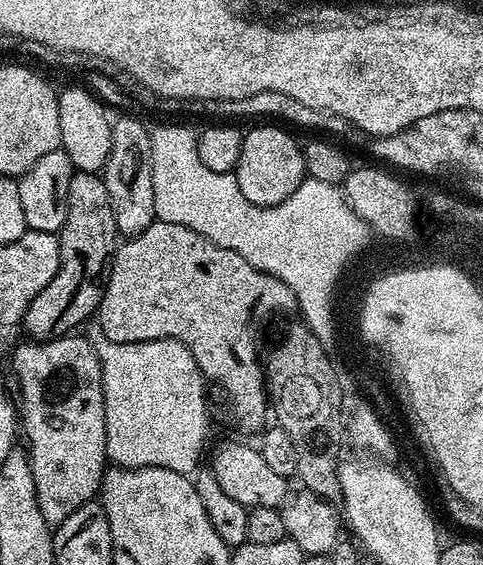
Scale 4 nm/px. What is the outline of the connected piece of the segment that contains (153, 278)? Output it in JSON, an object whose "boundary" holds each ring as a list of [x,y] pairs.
{"boundary":[[[156,221],[140,234],[129,236],[117,244],[96,320],[102,326],[101,338],[113,343],[139,343],[163,337],[183,343],[202,370],[203,380],[222,387],[230,402],[235,425],[242,431],[258,433],[267,422],[266,415],[268,419],[268,379],[263,364],[258,364],[254,334],[265,319],[281,311],[293,312],[295,307],[292,289],[288,289],[284,281],[264,271],[257,271],[251,263],[244,261],[244,257],[240,257],[240,253],[227,247],[217,247],[184,225]]]}

